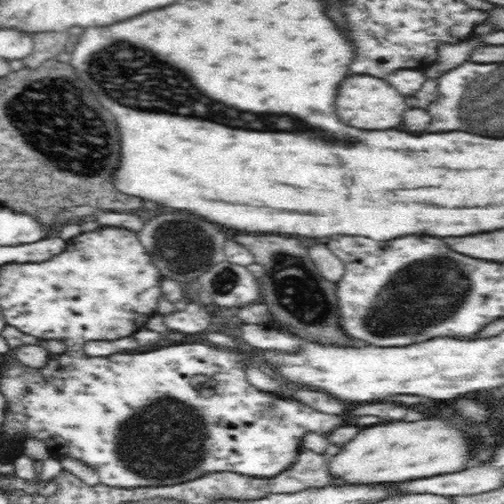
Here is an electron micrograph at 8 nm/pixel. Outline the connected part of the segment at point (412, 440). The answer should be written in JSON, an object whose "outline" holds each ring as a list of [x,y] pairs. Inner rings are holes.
{"outline":[[[458,400],[458,402],[454,402],[454,404],[452,404],[452,412],[450,412],[450,416],[452,416],[452,418],[450,418],[450,420],[448,420],[448,418],[446,418],[446,416],[444,416],[444,418],[442,418],[442,414],[440,414],[440,412],[444,412],[444,414],[446,414],[446,412],[450,412],[450,410],[439,411],[437,413],[438,416],[430,416],[430,414],[427,414],[422,420],[418,420],[416,422],[390,422],[390,424],[372,425],[370,427],[364,428],[364,430],[362,430],[362,428],[361,428],[360,432],[358,432],[358,436],[356,436],[356,438],[354,438],[354,440],[350,440],[350,442],[347,442],[340,449],[339,452],[337,452],[334,456],[330,457],[329,473],[331,474],[332,477],[337,476],[338,478],[343,478],[346,482],[350,482],[350,484],[352,482],[357,482],[357,484],[362,484],[362,485],[384,483],[384,482],[404,482],[404,480],[416,480],[416,478],[438,476],[438,474],[452,474],[452,472],[462,472],[462,470],[466,470],[466,468],[468,468],[468,464],[470,464],[470,462],[472,462],[472,460],[474,460],[474,456],[472,456],[472,454],[470,454],[470,452],[472,452],[472,448],[474,448],[474,442],[476,442],[476,440],[478,440],[478,442],[490,442],[490,440],[502,440],[502,438],[500,438],[500,434],[496,434],[496,432],[498,432],[498,426],[494,426],[494,428],[492,428],[492,430],[490,430],[490,424],[492,424],[492,410],[490,410],[490,408],[488,408],[488,406],[486,406],[486,404],[482,404],[482,402],[476,402],[476,400]]]}

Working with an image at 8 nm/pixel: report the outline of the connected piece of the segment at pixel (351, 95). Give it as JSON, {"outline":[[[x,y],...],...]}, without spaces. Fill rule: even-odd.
{"outline":[[[350,76],[340,84],[340,92],[336,98],[336,112],[344,124],[356,124],[356,128],[370,128],[370,130],[386,130],[398,126],[404,120],[404,112],[408,110],[404,96],[396,92],[392,84],[372,76]]]}

